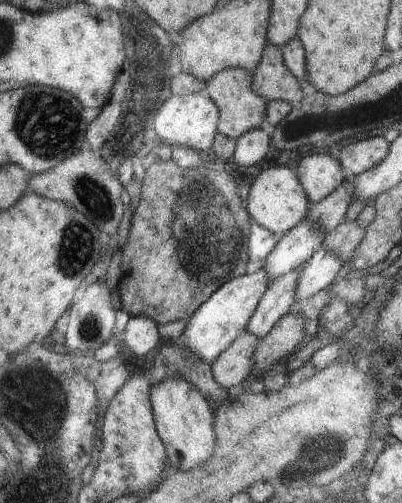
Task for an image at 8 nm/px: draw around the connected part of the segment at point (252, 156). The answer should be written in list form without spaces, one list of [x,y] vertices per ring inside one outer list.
[[[261,126],[246,132],[236,140],[237,146],[232,157],[235,161],[234,166],[250,167],[260,163],[268,153],[271,144],[271,136]]]

